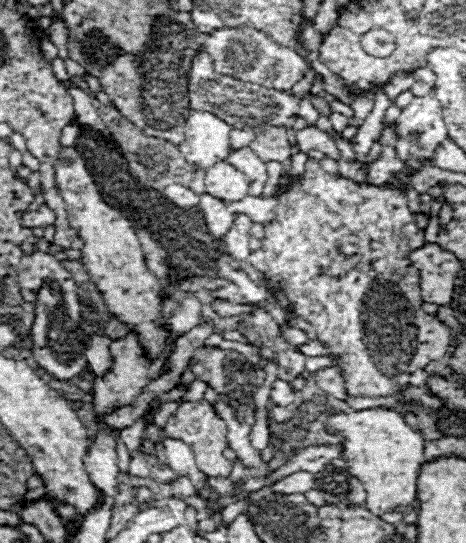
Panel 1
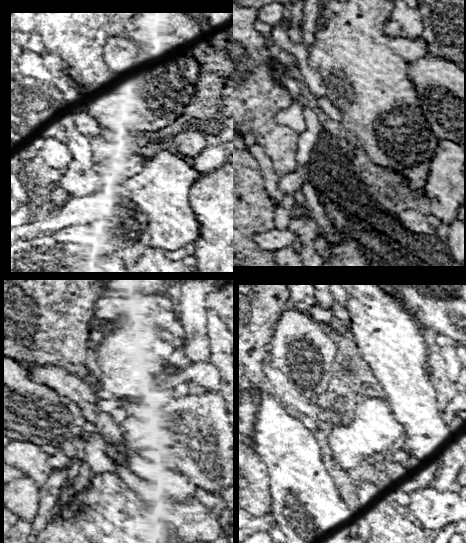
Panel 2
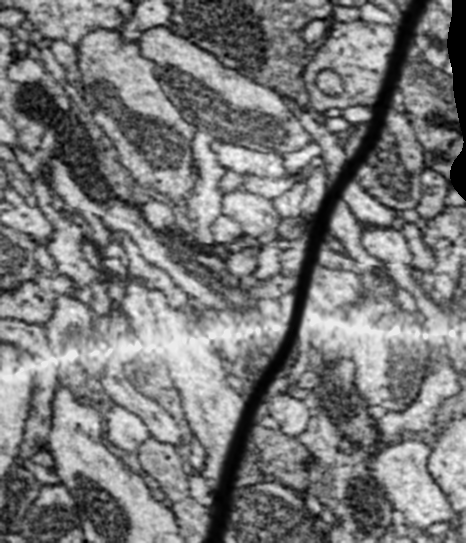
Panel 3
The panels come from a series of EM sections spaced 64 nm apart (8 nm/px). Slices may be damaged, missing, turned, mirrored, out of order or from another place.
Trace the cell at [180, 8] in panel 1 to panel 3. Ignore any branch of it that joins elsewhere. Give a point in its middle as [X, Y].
[155, 12]

